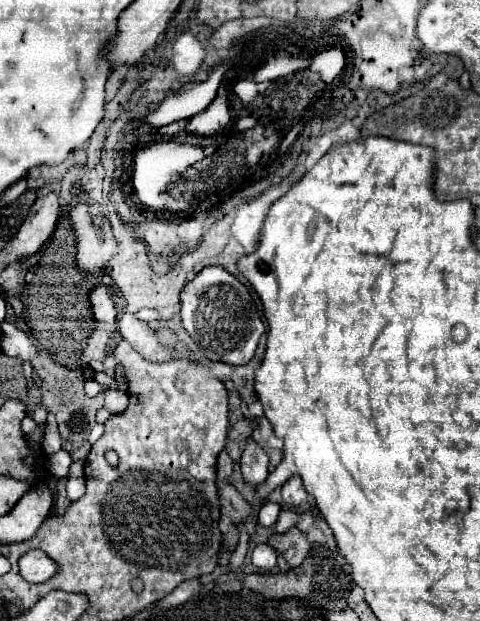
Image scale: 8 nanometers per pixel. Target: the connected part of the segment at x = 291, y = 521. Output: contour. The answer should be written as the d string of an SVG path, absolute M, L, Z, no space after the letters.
M281 510L275 523L275 533L285 533L291 527L298 525L300 513L291 510Z

